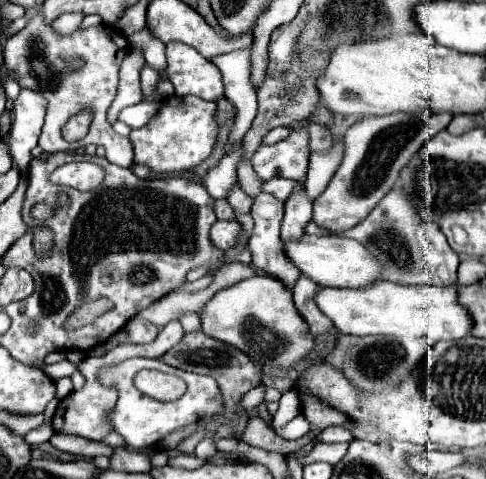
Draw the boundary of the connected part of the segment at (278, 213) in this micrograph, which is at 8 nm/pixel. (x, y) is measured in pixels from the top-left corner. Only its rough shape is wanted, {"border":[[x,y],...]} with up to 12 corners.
{"border":[[258,194],[248,248],[252,264],[294,288],[300,272],[284,256],[284,202]]}

